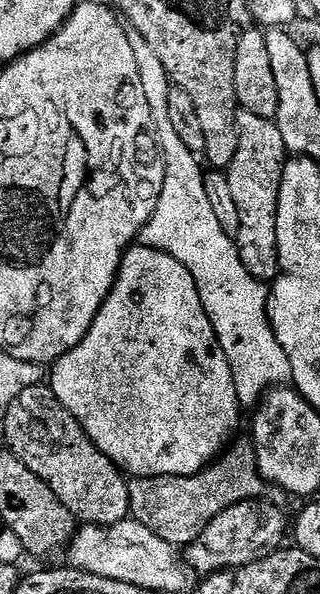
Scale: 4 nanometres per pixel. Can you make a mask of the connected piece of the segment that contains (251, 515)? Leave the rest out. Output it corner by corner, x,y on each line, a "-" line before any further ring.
266,499
235,503
235,507
227,507
195,539
190,545
184,546
183,564
186,570
194,574
201,573
202,578
213,573
236,571
251,563
259,563
286,544
285,533
290,532
290,522
285,522
285,513
277,505

